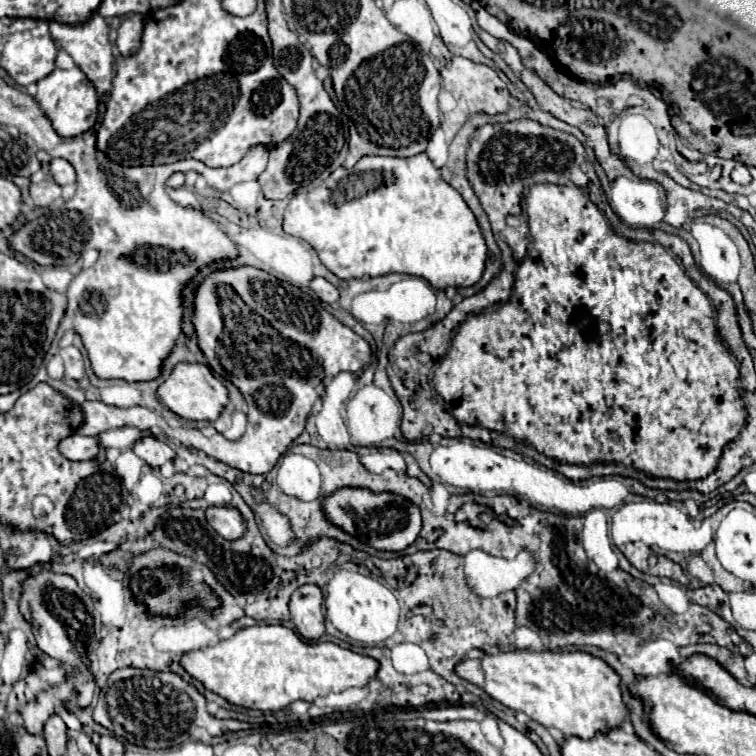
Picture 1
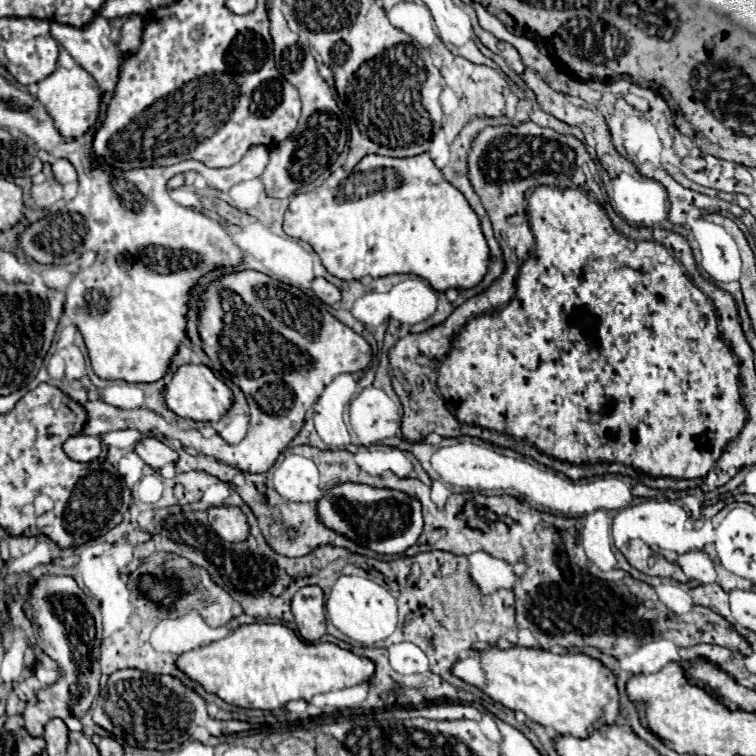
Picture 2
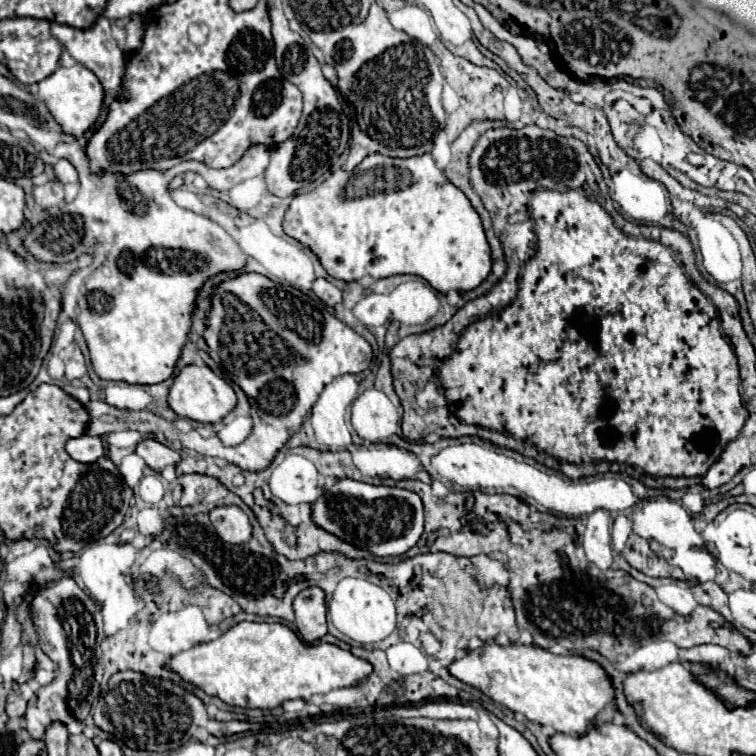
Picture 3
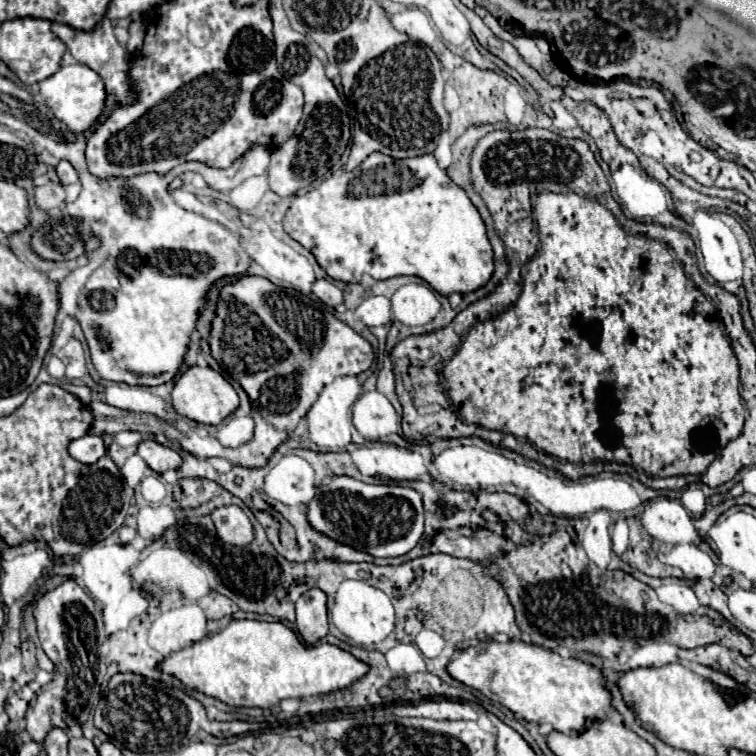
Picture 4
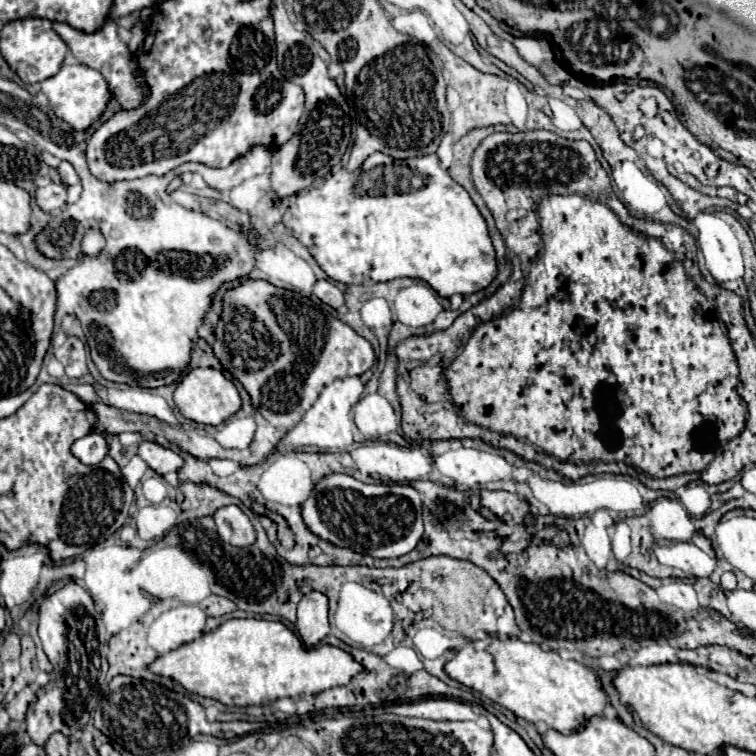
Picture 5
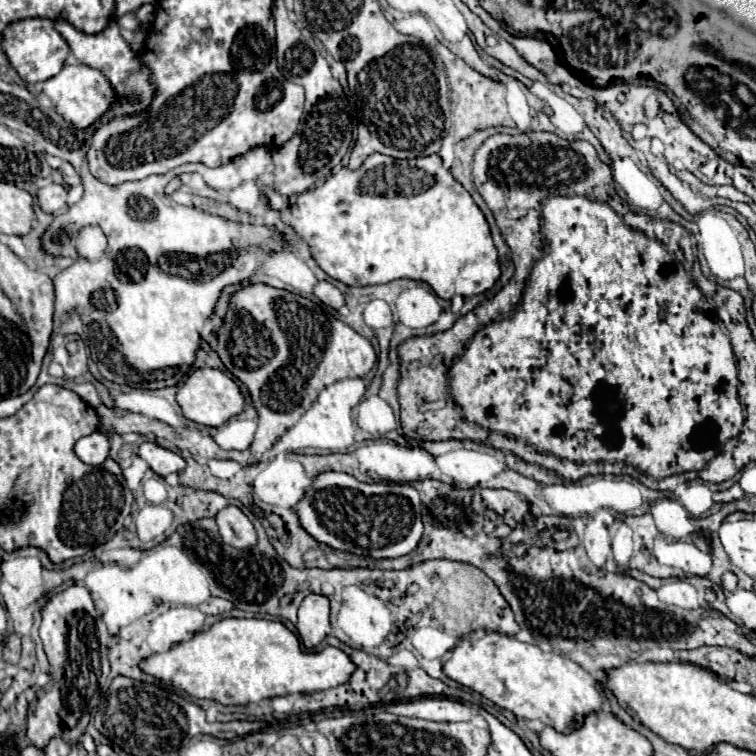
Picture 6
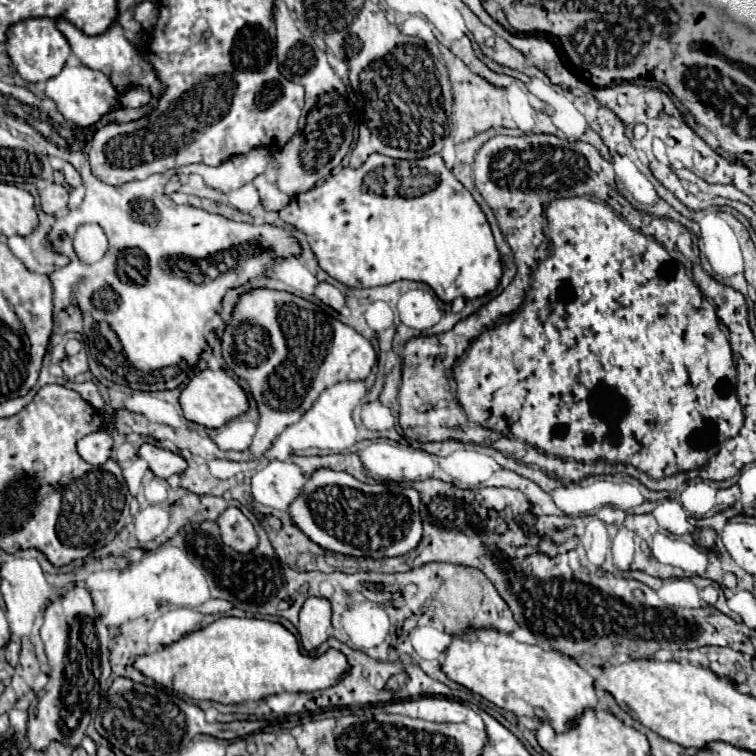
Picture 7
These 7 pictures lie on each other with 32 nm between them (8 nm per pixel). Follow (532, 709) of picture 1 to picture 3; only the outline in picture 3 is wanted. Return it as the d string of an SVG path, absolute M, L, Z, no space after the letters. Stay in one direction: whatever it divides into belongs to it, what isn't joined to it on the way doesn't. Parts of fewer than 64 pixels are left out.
M486 644L482 650L468 650L462 658L454 660L450 664L450 674L458 680L462 680L468 686L474 686L482 690L488 698L494 702L510 708L512 712L524 714L530 722L538 724L550 724L556 732L570 734L570 736L584 736L592 726L600 726L608 720L612 720L612 714L616 710L614 706L614 690L610 686L610 678L598 666L596 662L590 662L580 656L558 656L550 650L544 650L540 646L526 646L526 644Z

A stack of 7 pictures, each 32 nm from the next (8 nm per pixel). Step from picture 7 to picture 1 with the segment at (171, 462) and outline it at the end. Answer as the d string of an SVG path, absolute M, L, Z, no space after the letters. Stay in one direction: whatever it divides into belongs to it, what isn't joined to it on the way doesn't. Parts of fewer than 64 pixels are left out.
M144 436L134 444L134 452L152 468L160 468L166 462L172 462L176 458L176 452L166 444L160 442L154 436Z

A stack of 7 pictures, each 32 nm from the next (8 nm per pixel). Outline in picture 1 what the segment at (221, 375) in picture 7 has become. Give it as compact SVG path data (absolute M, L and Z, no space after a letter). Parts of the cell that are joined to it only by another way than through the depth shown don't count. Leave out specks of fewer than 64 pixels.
M176 364L170 378L158 388L158 400L182 418L214 422L228 404L228 388L204 364Z

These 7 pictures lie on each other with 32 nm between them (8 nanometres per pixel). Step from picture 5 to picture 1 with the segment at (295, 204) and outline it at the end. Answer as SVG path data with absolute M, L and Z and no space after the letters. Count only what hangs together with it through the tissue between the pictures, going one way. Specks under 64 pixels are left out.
M416 154L412 158L390 158L390 156L364 156L358 160L358 164L352 170L346 168L338 168L334 170L318 188L306 192L306 194L294 194L286 212L284 212L284 232L296 238L306 240L318 254L318 258L322 260L322 264L336 274L342 280L352 280L352 278L362 278L362 276L386 276L386 274L394 274L394 272L402 272L402 274L412 274L412 276L420 276L424 280L428 280L434 288L444 290L448 286L454 288L466 288L472 286L480 280L480 276L484 274L486 268L486 256L488 256L488 248L484 242L484 236L480 232L478 220L472 214L472 210L468 208L466 200L460 196L460 192L456 192L448 182L442 180L440 170L432 164L432 160L426 154Z

